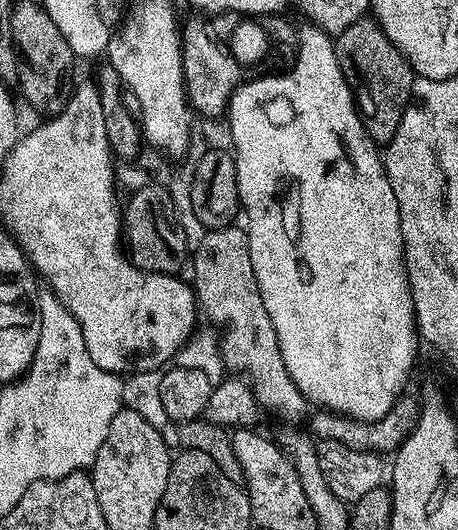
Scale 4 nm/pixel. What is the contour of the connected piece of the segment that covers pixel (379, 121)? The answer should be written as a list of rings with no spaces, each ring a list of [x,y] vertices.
[[[361,19],[334,38],[337,63],[355,95],[355,107],[363,119],[363,126],[375,144],[386,147],[397,134],[403,113],[404,98],[408,95],[410,73],[404,65],[405,55],[385,35],[374,20]]]

